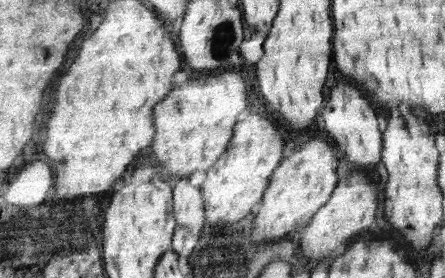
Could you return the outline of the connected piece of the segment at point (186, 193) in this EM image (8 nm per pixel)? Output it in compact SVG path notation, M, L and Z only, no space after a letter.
M188 177L178 179L174 187L174 212L177 223L183 227L193 227L201 231L207 223L202 189L191 185Z

